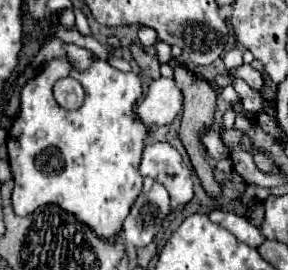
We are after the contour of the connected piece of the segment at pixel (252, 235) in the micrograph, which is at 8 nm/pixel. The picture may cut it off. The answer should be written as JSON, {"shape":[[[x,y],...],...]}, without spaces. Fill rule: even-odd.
{"shape":[[[212,210],[212,222],[224,226],[226,230],[230,230],[238,240],[246,242],[252,248],[258,248],[266,242],[264,234],[260,232],[258,226],[254,226],[248,218],[238,216],[236,212],[226,212],[226,210]]]}

